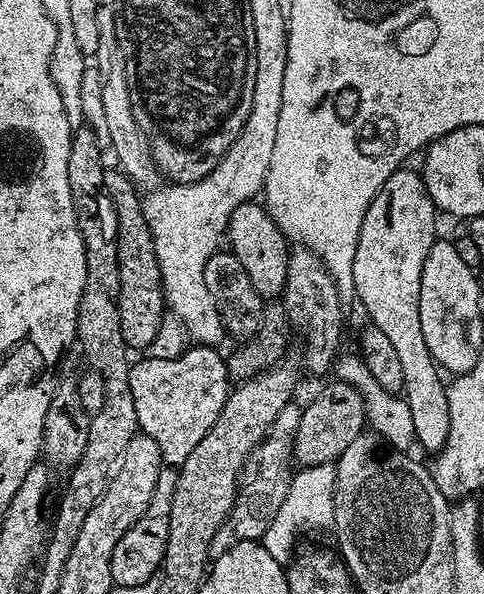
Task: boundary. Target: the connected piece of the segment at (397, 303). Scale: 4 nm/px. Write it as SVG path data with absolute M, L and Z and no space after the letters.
M396 168L395 172L388 176L381 191L377 191L373 203L369 203L369 211L365 211L361 235L357 239L357 255L353 255L353 283L358 304L363 304L363 309L367 312L366 320L379 327L382 334L390 340L398 362L401 363L401 389L405 394L409 412L413 414L413 431L418 448L428 449L428 454L434 455L442 449L449 435L449 399L444 392L444 382L439 382L441 370L425 347L425 335L421 335L421 271L429 255L429 247L433 247L437 239L437 210L431 202L422 176L416 170L414 173L407 168Z

